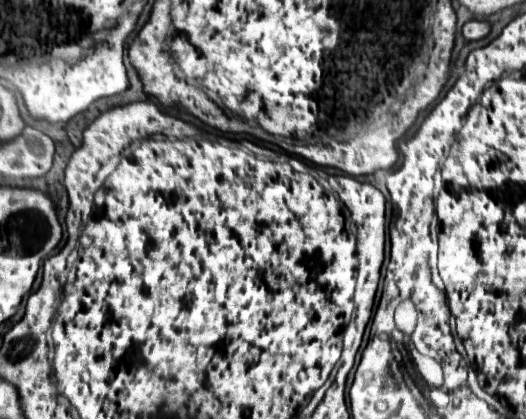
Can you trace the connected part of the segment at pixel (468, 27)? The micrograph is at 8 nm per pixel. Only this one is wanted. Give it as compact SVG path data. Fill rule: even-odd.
M468 20L462 26L462 36L464 40L480 40L490 32L490 24L484 20Z

